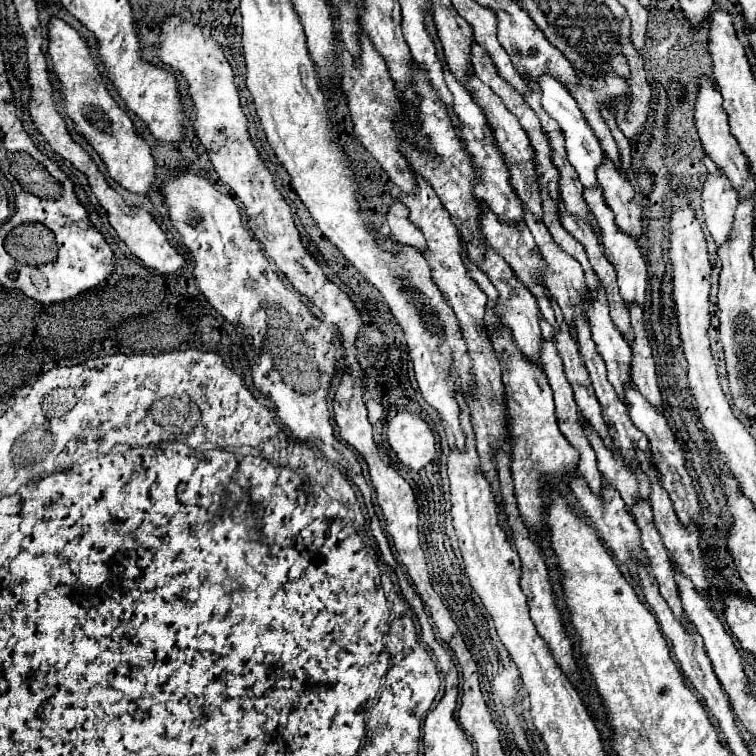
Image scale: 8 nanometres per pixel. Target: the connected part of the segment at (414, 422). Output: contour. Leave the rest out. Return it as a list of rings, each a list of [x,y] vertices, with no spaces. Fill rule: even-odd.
[[[397,413],[387,425],[387,443],[399,461],[413,471],[423,469],[435,457],[435,437],[429,425],[415,413]]]

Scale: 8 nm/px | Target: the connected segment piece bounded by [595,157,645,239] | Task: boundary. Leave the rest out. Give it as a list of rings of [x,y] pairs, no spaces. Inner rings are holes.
[[[603,159],[597,167],[597,181],[603,187],[605,201],[611,211],[615,211],[615,221],[619,229],[629,233],[633,239],[639,239],[643,229],[643,203],[641,195],[635,191],[627,175],[611,161]]]

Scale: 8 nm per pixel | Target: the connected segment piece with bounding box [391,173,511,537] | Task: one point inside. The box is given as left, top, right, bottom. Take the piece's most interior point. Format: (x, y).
(444, 254)

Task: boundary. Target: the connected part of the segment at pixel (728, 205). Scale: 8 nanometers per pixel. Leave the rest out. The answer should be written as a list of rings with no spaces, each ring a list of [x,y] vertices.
[[[709,173],[701,193],[701,209],[705,225],[717,245],[723,245],[723,241],[727,241],[731,233],[737,203],[739,195],[727,181],[725,173]]]

